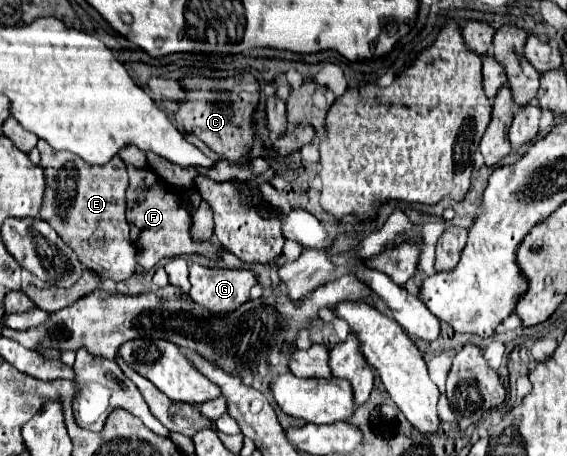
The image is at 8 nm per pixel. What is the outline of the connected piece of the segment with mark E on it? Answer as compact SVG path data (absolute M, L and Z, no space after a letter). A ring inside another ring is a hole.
M39 141L41 167L45 171L45 195L39 211L39 219L47 221L57 235L77 253L83 269L89 269L101 277L101 281L125 281L137 273L135 249L129 241L129 227L125 221L125 191L127 169L121 157L111 163L91 167L77 155L67 151L55 151L47 143ZM71 163L71 165L65 165Z

